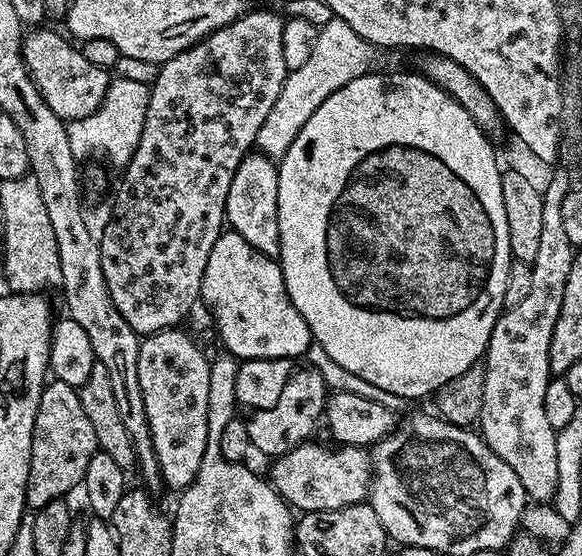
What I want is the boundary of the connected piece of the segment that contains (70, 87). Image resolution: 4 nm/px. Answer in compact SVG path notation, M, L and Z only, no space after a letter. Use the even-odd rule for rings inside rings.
M32 29L24 35L24 64L42 93L46 105L65 121L90 117L102 105L110 82L110 75L105 68L86 61L83 50L73 45L63 34L56 31ZM68 43L69 44L68 44ZM76 46L76 47L71 47Z

